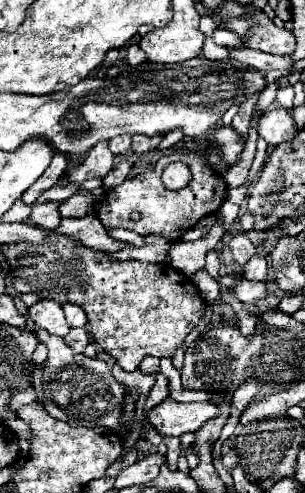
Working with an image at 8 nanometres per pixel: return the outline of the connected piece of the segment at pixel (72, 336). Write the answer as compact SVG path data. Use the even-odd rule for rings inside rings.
M71 328L71 332L65 336L65 342L75 350L75 352L83 352L85 346L91 342L87 330L83 328Z

